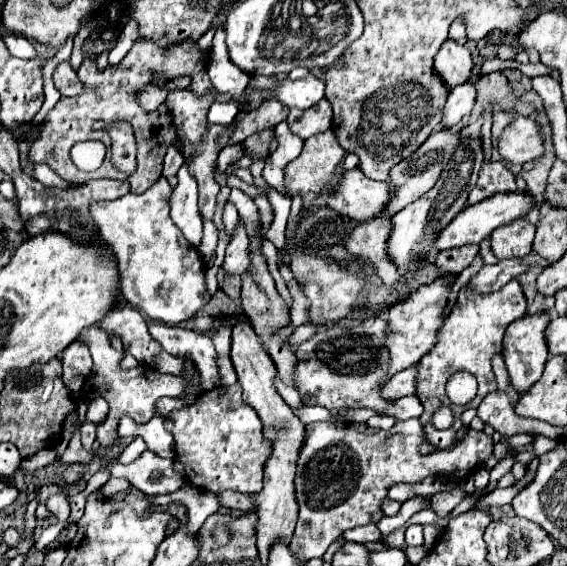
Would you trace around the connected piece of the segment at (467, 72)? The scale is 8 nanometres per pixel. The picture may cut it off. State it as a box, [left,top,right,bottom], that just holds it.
[434,41,472,89]

